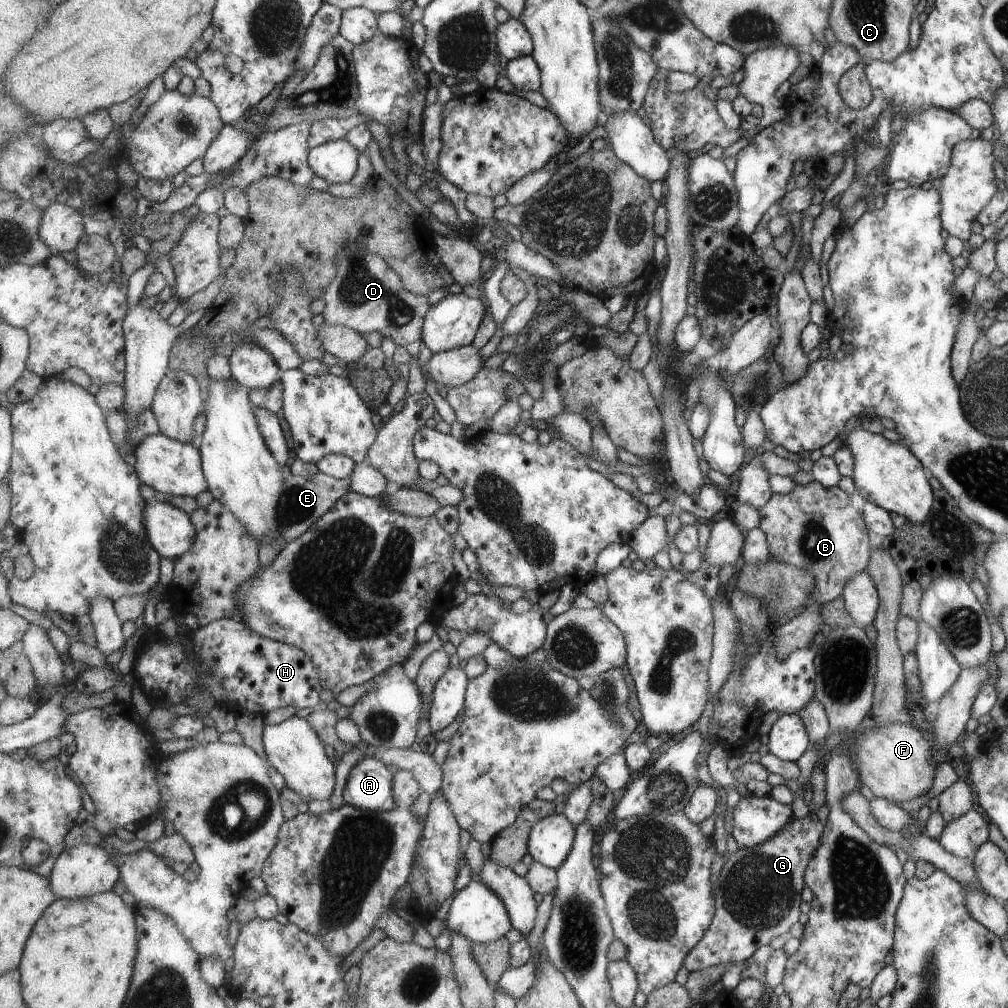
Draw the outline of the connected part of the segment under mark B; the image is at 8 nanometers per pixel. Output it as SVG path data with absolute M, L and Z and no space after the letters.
M815 480L795 485L787 494L772 493L758 511L758 527L765 533L771 557L812 572L812 603L822 605L841 596L847 579L863 571L870 560L869 530L837 485L827 487Z

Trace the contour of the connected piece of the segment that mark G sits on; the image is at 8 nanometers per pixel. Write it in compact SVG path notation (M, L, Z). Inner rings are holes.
M821 805L813 817L806 816L801 820L794 820L787 824L771 839L765 843L751 848L739 847L735 852L724 855L723 866L719 874L719 886L715 890L715 914L714 919L710 920L701 940L690 948L690 951L683 959L682 966L688 972L725 964L725 962L750 960L751 954L767 944L773 936L785 934L787 928L797 921L799 916L799 892L804 887L803 870L806 870L807 860L814 854L815 847L821 838L823 825L826 821L827 805Z

